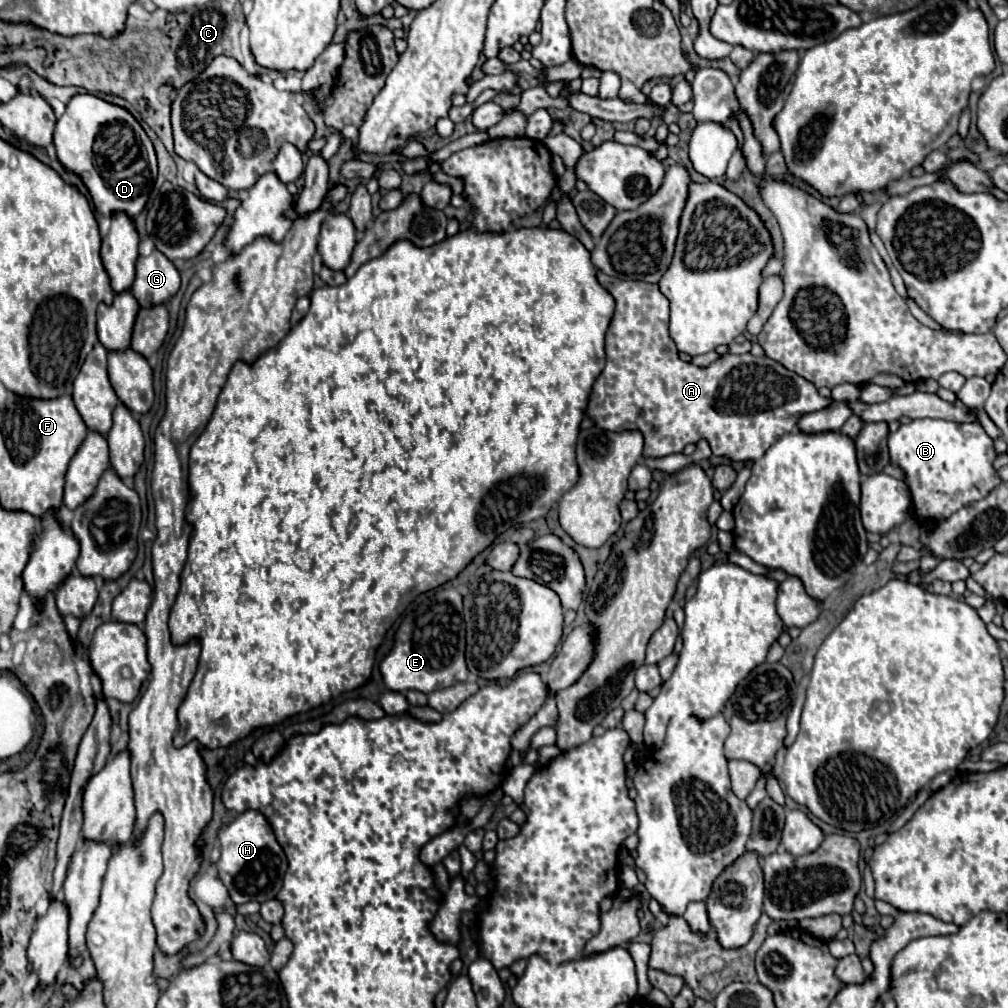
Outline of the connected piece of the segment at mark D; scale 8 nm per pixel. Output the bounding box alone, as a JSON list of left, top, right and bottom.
[54,93,158,219]

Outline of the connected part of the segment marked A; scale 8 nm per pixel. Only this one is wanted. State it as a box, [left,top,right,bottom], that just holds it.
[586,271,830,463]

